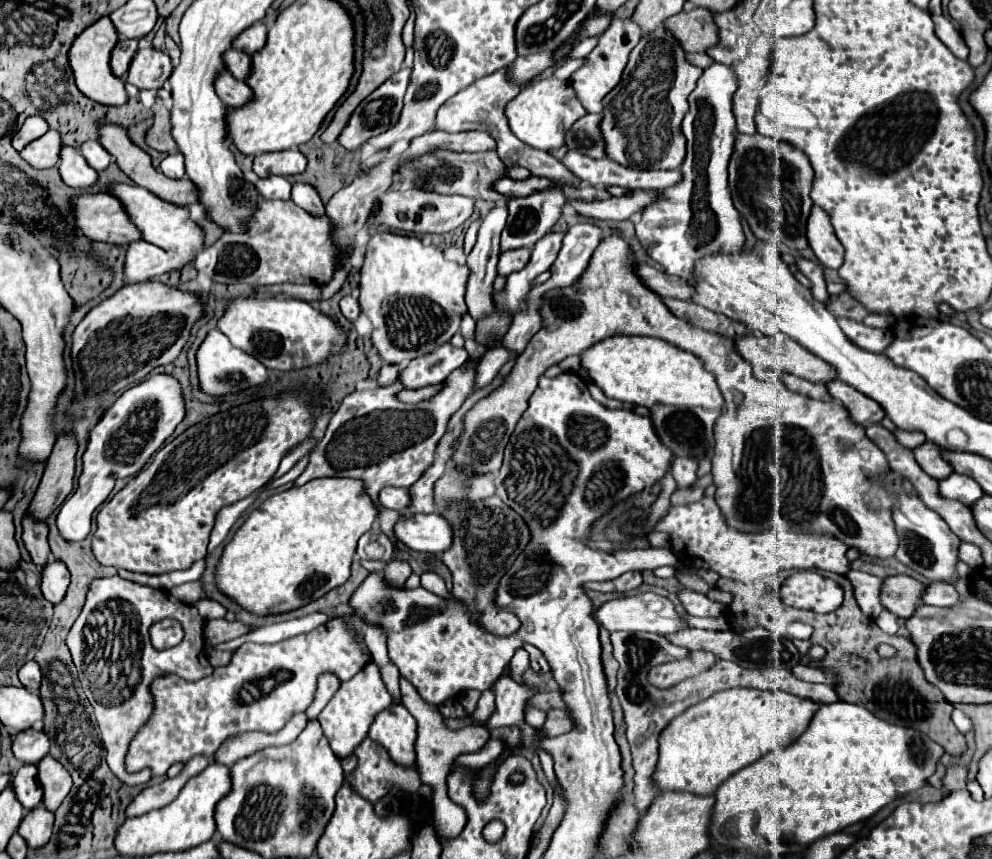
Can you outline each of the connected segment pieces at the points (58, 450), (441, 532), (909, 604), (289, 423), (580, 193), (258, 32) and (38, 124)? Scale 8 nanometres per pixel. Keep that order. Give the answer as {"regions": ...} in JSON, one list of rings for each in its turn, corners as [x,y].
{"regions":[[[[73,432],[61,434],[45,464],[45,474],[29,506],[29,512],[37,520],[45,520],[71,494],[75,478],[75,454],[77,454],[75,434]]],[[[441,514],[397,520],[395,534],[399,542],[417,552],[443,554],[447,548],[451,548],[451,524],[447,524]]],[[[889,576],[881,586],[881,604],[899,618],[909,618],[919,606],[923,584],[909,576]]],[[[283,392],[279,396],[233,406],[187,428],[175,440],[157,450],[153,462],[101,506],[97,514],[97,530],[93,534],[95,558],[103,566],[125,568],[143,574],[187,570],[193,562],[205,558],[217,512],[265,486],[275,476],[281,458],[311,436],[319,410],[319,392]]],[[[583,184],[579,190],[567,190],[565,196],[567,196],[567,200],[573,200],[573,198],[581,198],[581,200],[605,200],[605,198],[611,198],[611,194],[605,188],[593,188],[589,184]]],[[[253,24],[251,28],[247,28],[245,32],[241,32],[235,38],[233,48],[243,50],[249,56],[253,56],[255,52],[263,50],[263,44],[267,44],[267,26],[265,24]]],[[[31,116],[25,120],[25,124],[19,128],[19,132],[13,136],[13,146],[21,152],[31,140],[37,140],[47,130],[49,130],[49,126],[41,116]]]]}

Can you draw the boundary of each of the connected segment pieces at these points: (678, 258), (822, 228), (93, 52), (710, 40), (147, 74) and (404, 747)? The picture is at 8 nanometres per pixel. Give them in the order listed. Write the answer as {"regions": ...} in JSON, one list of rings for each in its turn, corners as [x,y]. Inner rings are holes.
{"regions":[[[[713,62],[709,68],[703,70],[703,76],[699,78],[695,92],[691,92],[691,96],[689,96],[691,108],[689,108],[687,116],[683,118],[683,134],[687,138],[687,158],[681,166],[683,180],[661,190],[657,194],[655,204],[651,204],[651,208],[645,208],[641,212],[641,220],[635,224],[637,238],[639,238],[641,246],[645,248],[645,252],[655,262],[659,262],[667,274],[681,276],[691,286],[697,284],[695,264],[699,258],[709,256],[709,254],[719,254],[719,250],[721,252],[725,250],[729,254],[745,250],[745,234],[743,234],[741,218],[733,206],[729,184],[727,184],[727,164],[729,164],[729,158],[733,152],[733,140],[735,140],[735,136],[733,136],[735,134],[735,118],[731,112],[731,98],[733,98],[735,90],[737,90],[737,82],[735,82],[735,74],[729,66]]],[[[813,206],[811,216],[807,220],[807,240],[811,250],[825,268],[837,270],[843,264],[845,250],[833,232],[831,218],[819,206]]],[[[107,16],[99,18],[93,26],[89,26],[87,30],[83,30],[77,40],[73,42],[71,50],[69,50],[69,62],[75,74],[75,82],[79,86],[79,90],[99,102],[99,104],[109,104],[109,106],[123,106],[129,102],[129,96],[125,92],[125,84],[121,78],[117,78],[111,72],[109,60],[111,60],[111,48],[115,48],[115,44],[119,42],[119,34],[115,32],[115,26],[111,24],[111,20]]],[[[693,8],[669,16],[663,26],[667,26],[667,32],[675,36],[685,52],[705,52],[719,40],[713,12],[707,8]]],[[[155,48],[137,50],[137,54],[129,66],[127,82],[137,86],[139,90],[145,90],[145,88],[159,90],[159,88],[163,88],[165,80],[171,76],[171,72],[173,72],[173,64],[167,54],[163,54]]],[[[401,704],[383,710],[369,730],[371,740],[381,744],[391,760],[403,768],[415,768],[415,740],[417,720]]]]}

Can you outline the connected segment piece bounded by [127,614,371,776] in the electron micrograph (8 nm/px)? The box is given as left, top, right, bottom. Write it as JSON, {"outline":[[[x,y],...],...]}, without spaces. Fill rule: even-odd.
{"outline":[[[343,614],[307,634],[275,644],[245,642],[227,666],[215,668],[211,676],[199,682],[187,682],[177,676],[157,678],[151,686],[155,712],[129,746],[127,770],[151,768],[153,776],[161,776],[171,764],[187,762],[197,754],[213,758],[215,750],[231,734],[249,730],[277,732],[295,714],[305,712],[313,704],[321,674],[329,672],[339,680],[351,680],[369,662],[371,654],[365,644],[363,620],[355,614]],[[267,678],[271,678],[271,692],[263,694],[259,682]]]}

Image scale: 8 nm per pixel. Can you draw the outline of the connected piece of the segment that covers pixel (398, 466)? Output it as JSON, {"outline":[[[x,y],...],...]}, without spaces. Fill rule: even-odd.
{"outline":[[[481,358],[467,360],[461,368],[451,372],[439,394],[419,404],[403,404],[397,398],[397,392],[405,390],[399,382],[345,396],[339,410],[331,416],[325,436],[311,450],[307,468],[293,484],[303,486],[315,478],[349,476],[363,480],[373,500],[377,500],[379,490],[385,486],[411,486],[433,464],[435,446],[445,434],[451,416],[473,394],[479,362]]]}

